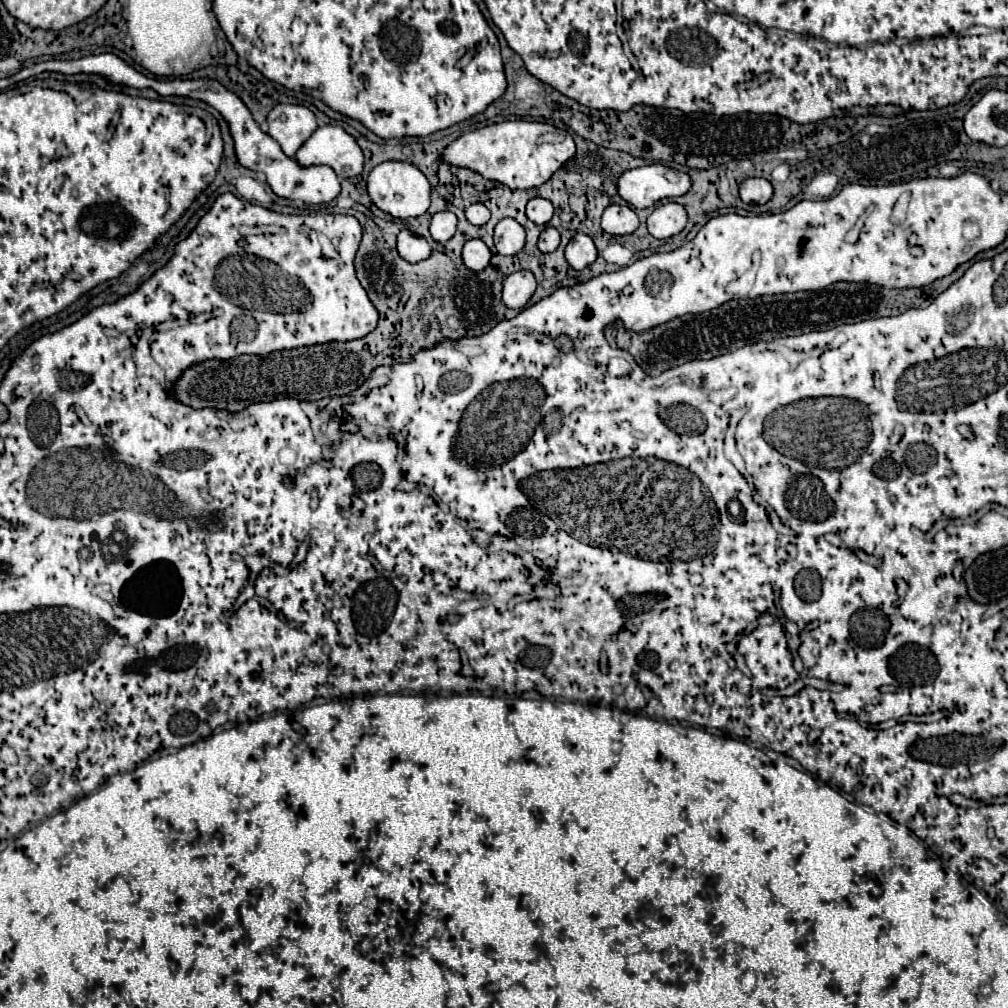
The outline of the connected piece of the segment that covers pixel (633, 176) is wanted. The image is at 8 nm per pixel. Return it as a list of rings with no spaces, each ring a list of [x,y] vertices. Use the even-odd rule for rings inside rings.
[[[661,163],[629,169],[619,177],[619,195],[635,209],[653,207],[659,199],[679,197],[691,189],[691,177],[685,171]]]

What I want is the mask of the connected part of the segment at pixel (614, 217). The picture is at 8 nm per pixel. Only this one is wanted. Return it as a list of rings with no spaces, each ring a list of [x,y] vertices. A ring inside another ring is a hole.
[[[609,205],[601,217],[601,229],[609,235],[629,235],[639,227],[637,213],[629,205]]]

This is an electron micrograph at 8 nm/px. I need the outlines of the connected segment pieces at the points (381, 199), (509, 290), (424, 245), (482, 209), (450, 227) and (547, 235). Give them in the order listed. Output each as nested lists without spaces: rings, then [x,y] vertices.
[[[383,161],[379,163],[367,177],[367,191],[371,201],[383,209],[385,213],[393,215],[395,219],[407,217],[421,217],[429,209],[429,193],[431,185],[427,177],[411,163],[405,161]]]
[[[515,271],[505,279],[503,303],[511,309],[523,309],[535,293],[535,277],[531,271]]]
[[[403,229],[399,235],[397,235],[397,249],[399,249],[399,255],[409,261],[409,263],[417,263],[417,261],[423,261],[431,255],[431,247],[429,243],[419,237],[419,235],[413,235],[409,229]]]
[[[473,203],[465,209],[467,221],[473,225],[485,225],[489,221],[489,209],[483,203]]]
[[[451,211],[435,213],[433,219],[431,219],[431,225],[429,225],[431,237],[439,243],[449,241],[455,235],[455,227],[457,227],[457,217]]]
[[[545,227],[543,233],[539,235],[539,243],[537,247],[543,251],[543,253],[549,253],[549,251],[555,251],[559,247],[559,231],[555,227]]]

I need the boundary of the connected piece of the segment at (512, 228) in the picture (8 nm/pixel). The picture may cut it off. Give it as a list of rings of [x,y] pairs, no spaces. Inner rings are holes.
[[[501,219],[495,225],[493,239],[495,239],[495,249],[501,255],[515,255],[525,245],[525,231],[515,219]]]

